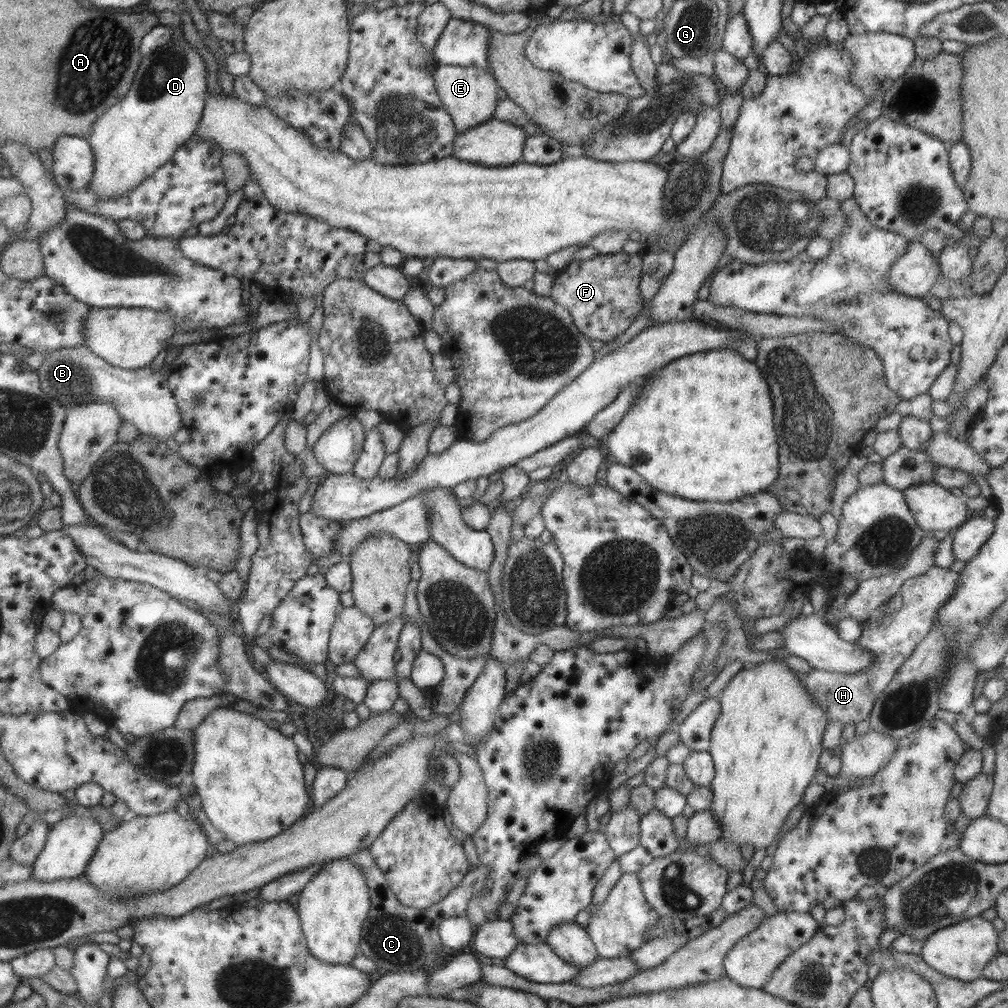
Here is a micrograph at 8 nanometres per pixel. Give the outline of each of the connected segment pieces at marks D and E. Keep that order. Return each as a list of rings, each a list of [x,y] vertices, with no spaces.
[[[171,38],[167,44],[142,58],[126,95],[119,102],[112,104],[92,124],[87,143],[95,157],[94,169],[86,189],[100,198],[119,198],[135,190],[143,180],[165,164],[183,142],[192,138],[192,132],[202,113],[204,96],[207,93],[205,78],[207,78],[207,70],[203,61],[195,48],[185,40],[177,41],[177,38]]]
[[[437,65],[433,79],[435,93],[452,118],[457,133],[492,118],[499,99],[492,72],[474,66]]]

